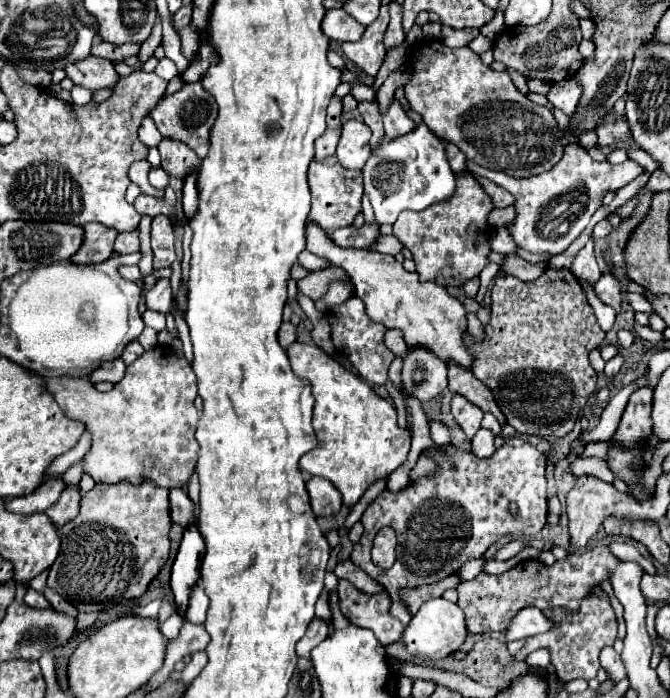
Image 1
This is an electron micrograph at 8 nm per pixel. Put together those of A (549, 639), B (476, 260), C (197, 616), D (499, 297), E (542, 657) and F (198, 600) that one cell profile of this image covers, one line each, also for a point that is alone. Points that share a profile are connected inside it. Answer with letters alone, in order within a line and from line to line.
A
B
C F
D
E

